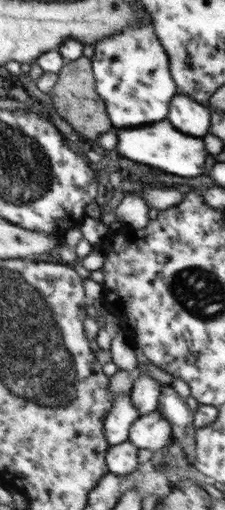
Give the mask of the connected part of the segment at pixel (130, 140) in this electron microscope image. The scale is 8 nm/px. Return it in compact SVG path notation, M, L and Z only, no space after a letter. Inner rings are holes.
M166 119L155 122L155 125L141 127L141 129L117 131L117 153L123 157L129 157L135 163L151 165L151 167L157 167L165 173L187 178L202 175L203 163L208 155L202 138L191 137L176 130Z

